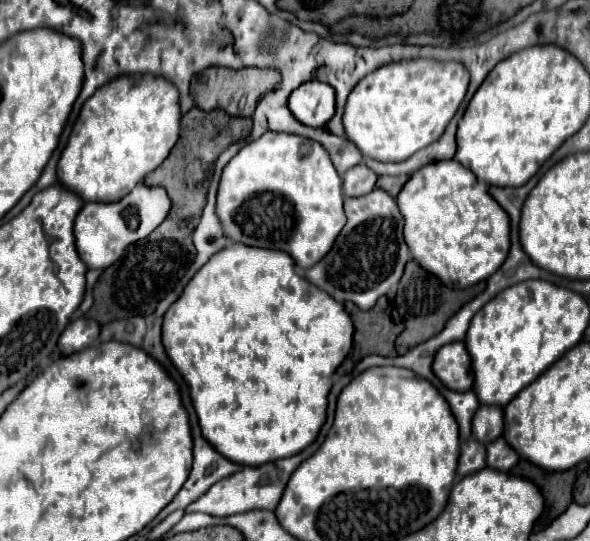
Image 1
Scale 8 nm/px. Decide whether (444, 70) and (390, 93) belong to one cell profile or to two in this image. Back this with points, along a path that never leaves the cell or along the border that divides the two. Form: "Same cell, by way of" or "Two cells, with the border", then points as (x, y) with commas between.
Same cell, by way of (415, 83)

